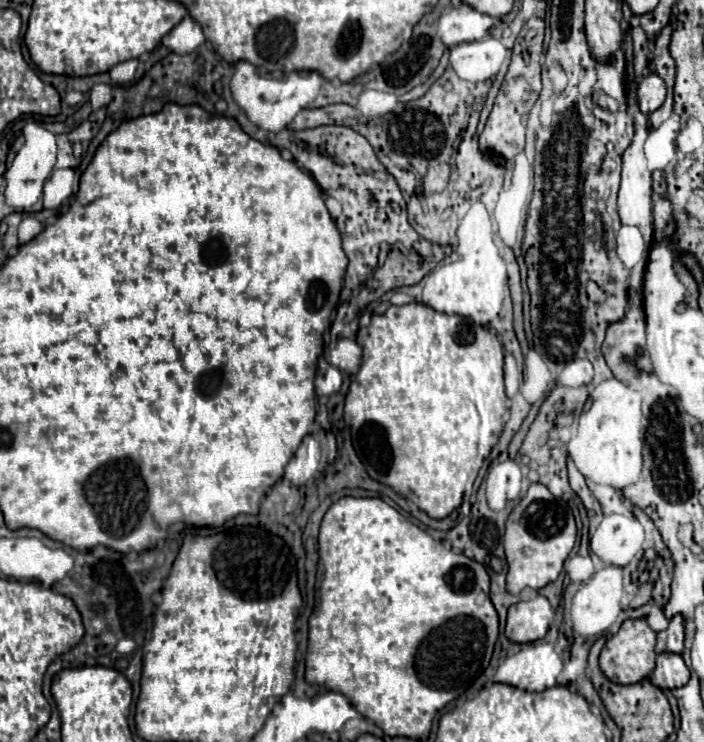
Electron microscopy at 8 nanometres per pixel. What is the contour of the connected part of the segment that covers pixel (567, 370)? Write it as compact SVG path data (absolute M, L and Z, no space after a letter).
M573 359L565 363L558 383L561 386L580 387L580 385L588 385L592 377L594 377L594 369L588 359Z

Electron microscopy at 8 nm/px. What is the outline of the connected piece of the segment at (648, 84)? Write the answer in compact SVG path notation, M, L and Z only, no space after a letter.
M650 73L638 85L636 95L638 95L638 107L640 107L640 111L644 115L650 115L650 113L654 113L664 103L666 85L664 85L664 81L656 73Z

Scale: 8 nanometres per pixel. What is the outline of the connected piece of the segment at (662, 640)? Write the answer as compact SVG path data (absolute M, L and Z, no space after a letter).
M674 615L670 619L670 625L666 633L658 633L658 645L656 651L670 651L670 653L682 653L684 649L684 619L680 615Z

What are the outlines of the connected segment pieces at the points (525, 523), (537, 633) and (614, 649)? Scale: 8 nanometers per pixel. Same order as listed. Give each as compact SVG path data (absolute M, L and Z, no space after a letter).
M540 483L530 485L526 497L512 509L510 519L506 521L504 551L508 561L506 589L512 595L518 595L522 589L542 589L544 585L556 581L562 571L564 559L572 551L576 541L576 523L570 507L562 503Z
M538 595L530 601L520 601L508 609L506 637L514 643L532 643L548 633L554 611L546 597Z
M644 619L624 621L620 631L616 635L612 635L604 645L604 649L600 653L600 669L614 683L634 685L652 675L654 659L656 659L654 645L656 645L656 633L648 627L648 623Z

